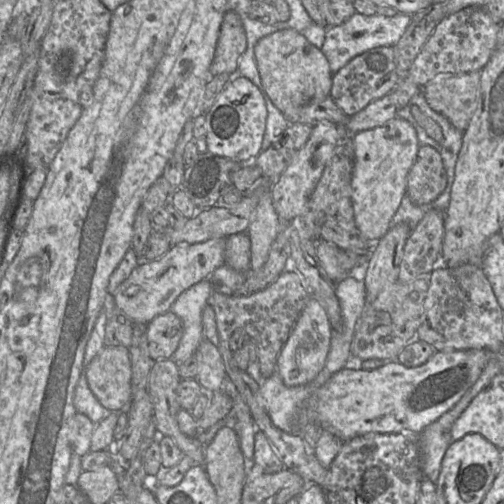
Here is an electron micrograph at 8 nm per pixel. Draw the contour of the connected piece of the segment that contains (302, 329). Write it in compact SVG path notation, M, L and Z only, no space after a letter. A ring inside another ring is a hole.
M309 298L276 361L275 373L289 387L311 382L324 367L332 337L332 328L324 307Z

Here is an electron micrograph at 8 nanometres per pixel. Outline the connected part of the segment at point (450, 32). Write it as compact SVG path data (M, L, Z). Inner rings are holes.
M469 6L445 16L436 25L406 76L421 88L440 74L481 71L497 49L500 28L501 24L492 18L486 7Z

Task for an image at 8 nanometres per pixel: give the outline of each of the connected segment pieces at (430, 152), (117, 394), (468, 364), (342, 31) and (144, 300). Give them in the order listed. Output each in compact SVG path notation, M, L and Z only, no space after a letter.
M429 145L420 146L414 164L407 175L406 196L415 205L434 202L446 187L446 170L439 152Z
M104 347L86 369L88 386L109 412L125 412L131 399L131 361L125 347Z
M485 349L436 351L427 362L413 368L396 361L387 361L370 371L341 369L309 398L299 420L317 421L343 442L368 433L420 435L427 426L455 406L479 378L491 355L493 353Z
M355 12L347 21L338 26L327 27L325 40L320 48L328 60L333 74L344 67L354 57L376 47L394 47L411 22L412 15L397 13L387 17L378 14L372 16Z
M214 238L196 244L172 245L159 259L140 261L112 295L114 308L126 315L135 326L145 327L156 316L170 311L183 291L208 279L217 268L225 264L225 243L225 238Z

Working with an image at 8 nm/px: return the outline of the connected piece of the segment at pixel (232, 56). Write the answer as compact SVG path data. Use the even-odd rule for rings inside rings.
M233 10L224 14L213 61L211 76L219 74L237 75L238 60L245 51L247 39L240 16Z

